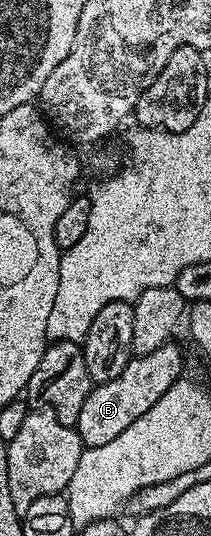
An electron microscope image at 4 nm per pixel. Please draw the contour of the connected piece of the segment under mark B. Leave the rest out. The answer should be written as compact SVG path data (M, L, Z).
M174 341L165 343L148 354L133 356L129 364L125 364L125 372L108 382L92 385L89 396L85 396L85 404L81 404L81 416L77 416L74 427L81 436L84 447L109 444L116 436L121 436L133 420L145 416L173 384L180 381L183 370L183 354L175 347Z

